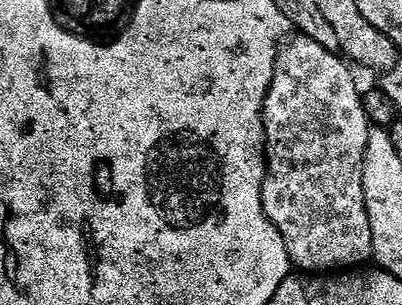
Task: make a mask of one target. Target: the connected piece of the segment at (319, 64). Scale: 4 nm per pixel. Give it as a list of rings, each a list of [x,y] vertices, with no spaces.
[[[293,36],[278,49],[273,79],[269,90],[265,93],[265,106],[261,110],[261,122],[265,125],[265,179],[261,189],[261,199],[266,216],[275,224],[275,228],[283,236],[285,247],[289,253],[289,261],[298,271],[308,272],[313,276],[324,276],[330,272],[348,272],[366,265],[365,261],[373,258],[373,233],[371,220],[365,207],[365,153],[371,123],[361,103],[363,94],[357,91],[357,82],[353,79],[350,63],[340,53],[315,44],[315,40],[304,36]]]

